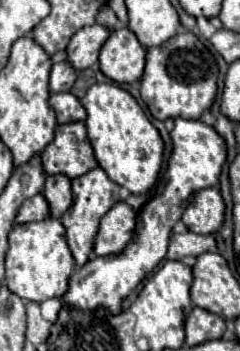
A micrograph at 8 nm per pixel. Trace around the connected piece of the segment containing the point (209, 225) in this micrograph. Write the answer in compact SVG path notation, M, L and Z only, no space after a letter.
M216 187L200 189L188 203L182 223L194 233L214 233L224 221L224 201Z

